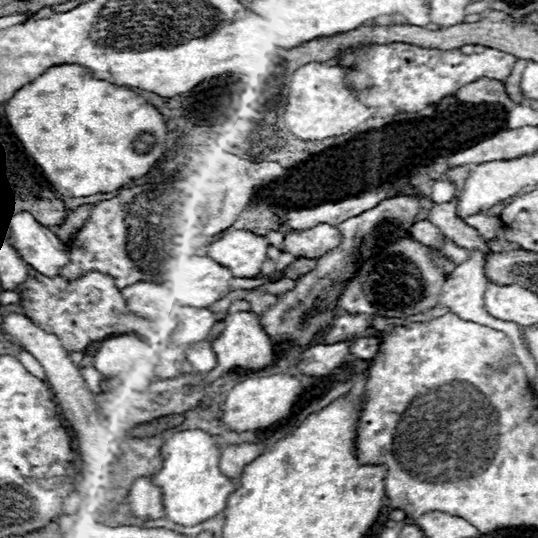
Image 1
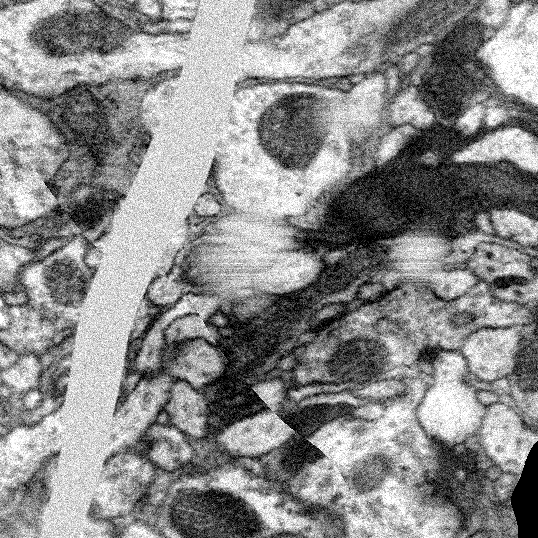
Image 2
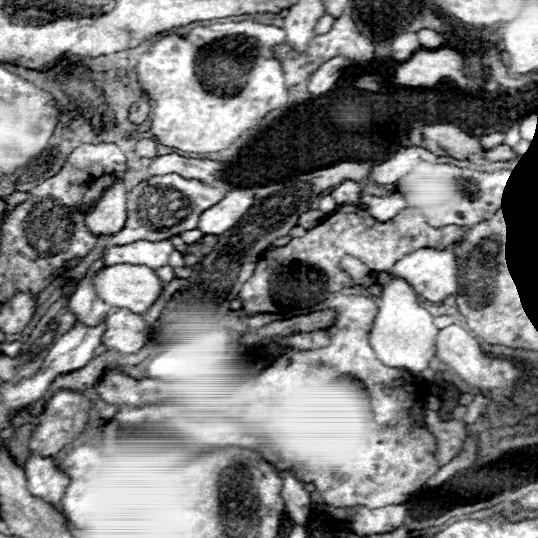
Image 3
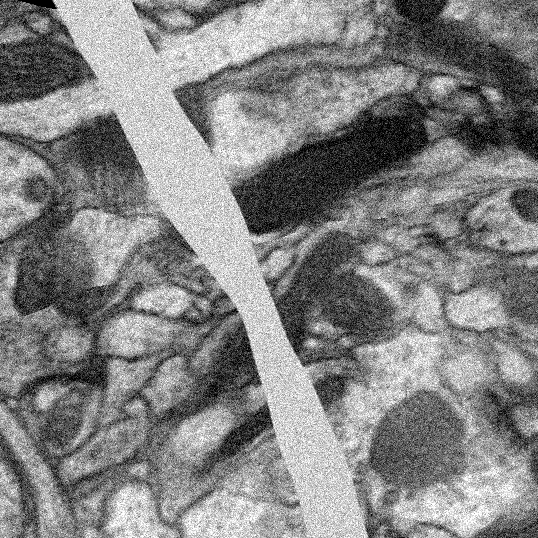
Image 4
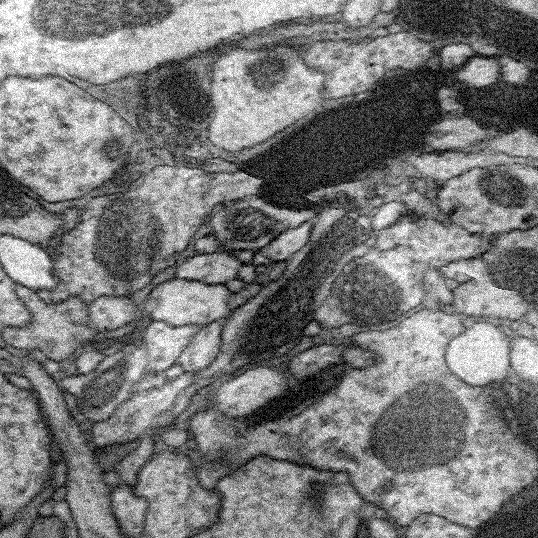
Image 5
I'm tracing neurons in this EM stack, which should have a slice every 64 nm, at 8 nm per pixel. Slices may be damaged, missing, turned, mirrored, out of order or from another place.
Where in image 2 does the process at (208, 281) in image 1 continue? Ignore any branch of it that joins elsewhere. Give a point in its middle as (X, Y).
(197, 362)

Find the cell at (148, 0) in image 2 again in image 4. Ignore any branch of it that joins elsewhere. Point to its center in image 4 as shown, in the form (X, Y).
(174, 21)

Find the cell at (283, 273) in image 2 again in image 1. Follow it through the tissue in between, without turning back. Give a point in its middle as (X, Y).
(315, 243)

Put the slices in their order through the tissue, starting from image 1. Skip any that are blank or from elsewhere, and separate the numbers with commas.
1, 4, 5, 3, 2

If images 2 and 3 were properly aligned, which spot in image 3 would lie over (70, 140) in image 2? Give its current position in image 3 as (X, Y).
(62, 105)

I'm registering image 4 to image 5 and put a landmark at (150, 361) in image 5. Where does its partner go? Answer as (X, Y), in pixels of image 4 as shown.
(111, 395)

